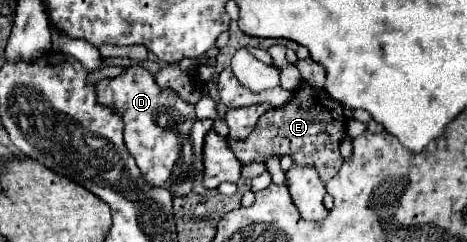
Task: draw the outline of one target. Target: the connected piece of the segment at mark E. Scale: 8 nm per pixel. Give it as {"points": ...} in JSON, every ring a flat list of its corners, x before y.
{"points":[[302,82,288,104,268,110,260,116,254,134,250,134,246,140,230,140,230,146,236,154,236,158,242,164,252,162,266,162,270,156,290,156,292,164,298,166,312,166,320,174,322,182,328,182,342,166,344,158,340,156,340,140,346,134,346,116,344,106,330,98,324,88,314,88,308,82]]}

